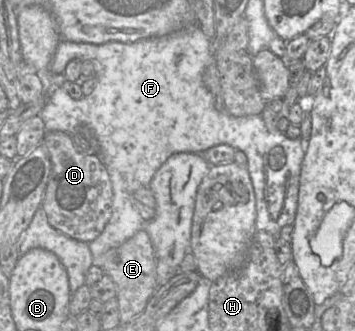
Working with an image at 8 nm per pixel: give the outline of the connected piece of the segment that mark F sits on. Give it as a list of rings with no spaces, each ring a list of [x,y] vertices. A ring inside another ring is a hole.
[[[197,25],[186,26],[162,37],[140,39],[134,42],[109,41],[103,44],[80,43],[61,40],[53,56],[49,71],[62,74],[72,59],[91,60],[96,68],[96,86],[92,93],[80,99],[73,99],[61,85],[56,85],[47,94],[47,102],[38,114],[45,124],[46,131],[63,131],[76,134],[77,127],[88,126],[98,142],[98,155],[108,171],[113,191],[111,216],[103,231],[92,241],[84,242],[60,232],[52,227],[44,209],[40,206],[28,227],[20,235],[17,245],[19,255],[28,250],[41,247],[57,255],[65,267],[70,293],[83,284],[93,258],[98,258],[111,248],[116,248],[132,237],[137,231],[144,230],[144,220],[133,204],[133,192],[140,187],[149,186],[155,172],[173,154],[180,152],[198,153],[223,144],[228,137],[210,138],[209,136],[246,136],[254,137],[256,131],[250,127],[265,125],[261,115],[234,117],[226,111],[218,111],[214,99],[203,82],[203,75],[209,60],[214,56],[215,44]]]

